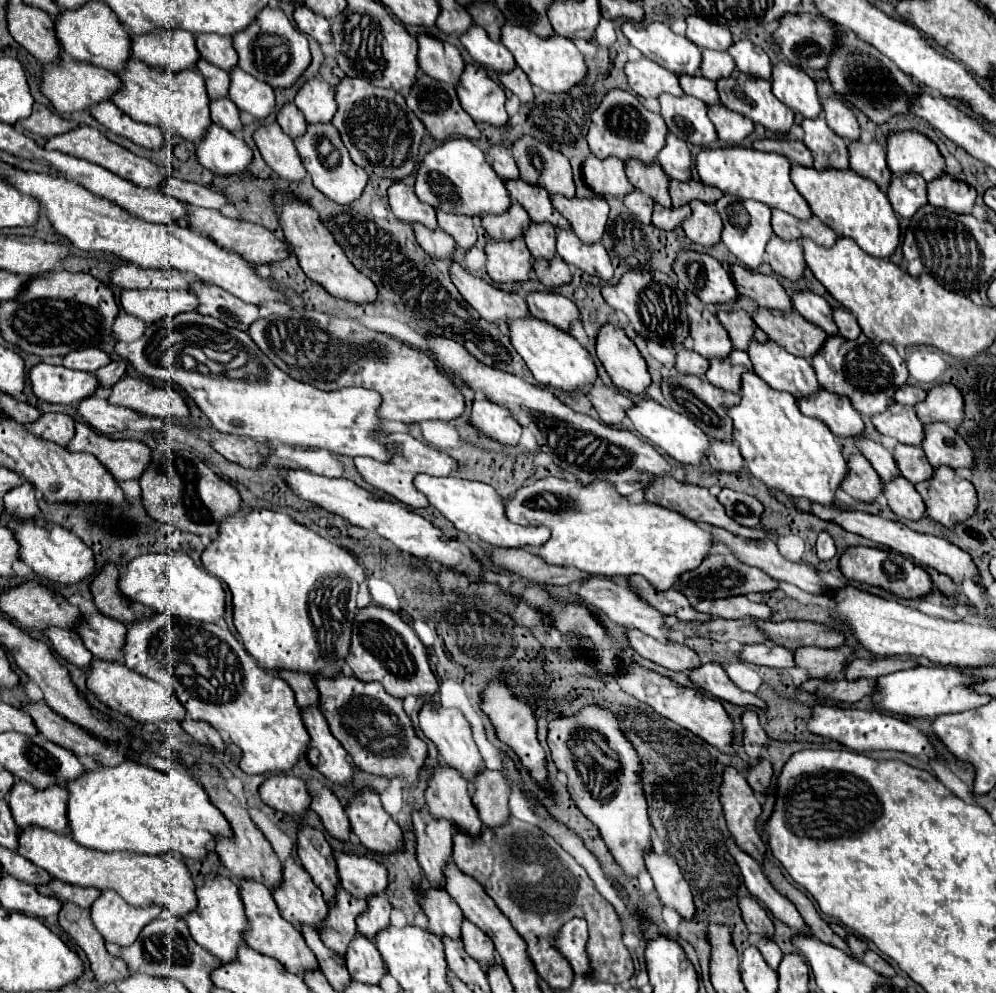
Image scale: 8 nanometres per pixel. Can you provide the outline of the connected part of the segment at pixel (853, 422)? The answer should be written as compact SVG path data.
M820 388L814 398L800 400L798 406L804 416L822 420L838 438L864 436L864 422L860 414L850 406L850 400L846 396L836 396Z

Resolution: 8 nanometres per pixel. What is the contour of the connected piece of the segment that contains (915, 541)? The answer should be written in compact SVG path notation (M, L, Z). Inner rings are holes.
M792 500L796 508L804 510L804 512L814 512L816 516L820 516L822 520L834 520L836 524L840 524L844 530L848 532L854 532L854 534L860 534L876 544L882 544L886 548L892 548L904 556L910 556L914 562L918 564L924 564L924 566L930 566L934 570L938 570L940 574L946 574L950 576L956 584L962 584L966 578L972 578L972 580L978 580L980 578L980 572L974 564L974 560L970 558L968 552L964 552L962 548L954 546L952 542L944 540L944 538L938 538L938 536L928 536L928 534L920 534L920 532L914 532L910 530L908 526L904 526L902 522L892 522L892 520L884 520L880 516L872 516L872 514L866 514L866 512L852 512L852 510L840 510L836 506L820 506L820 504L810 504L808 500Z

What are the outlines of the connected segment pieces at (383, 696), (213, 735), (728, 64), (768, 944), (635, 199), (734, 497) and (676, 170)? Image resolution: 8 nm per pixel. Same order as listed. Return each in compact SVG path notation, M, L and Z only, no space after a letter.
M338 676L338 678L316 678L316 686L320 692L320 712L328 720L330 732L340 740L344 750L352 756L354 766L368 774L376 776L386 776L386 778L402 778L408 784L418 784L422 766L426 764L428 758L428 746L422 738L416 736L412 722L408 714L402 708L402 700L390 696L384 692L382 684L378 682L360 682L358 678L348 678L348 676Z
M184 718L180 724L196 742L200 742L204 746L212 746L218 752L222 752L226 748L222 736L210 724L200 722L200 720L192 720L192 718Z
M702 50L702 76L706 76L708 80L716 82L720 78L730 78L730 74L734 74L736 64L732 60L730 54L726 52L714 52L714 50Z
M760 938L760 940L756 942L756 948L760 950L760 954L762 954L764 960L768 962L768 966L770 966L772 970L776 970L778 964L780 964L780 960L782 960L782 950L778 948L778 944L772 942L772 940Z
M634 190L634 192L630 192L628 196L624 196L622 202L626 204L626 208L630 208L630 212L636 216L638 222L650 224L652 210L654 210L654 202L650 200L650 196L646 196L646 194Z
M722 488L718 494L720 504L726 508L726 514L730 514L738 524L742 526L756 526L760 522L762 514L762 504L744 492L736 492L730 488Z
M668 134L666 146L658 154L658 162L662 162L662 170L668 178L686 182L690 178L690 166L692 166L692 154L684 140L676 138L674 134Z

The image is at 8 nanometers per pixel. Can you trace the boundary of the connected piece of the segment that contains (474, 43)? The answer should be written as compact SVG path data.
M476 24L464 34L460 36L460 42L464 44L464 48L468 50L468 54L482 66L488 70L494 70L498 74L506 74L512 72L516 68L514 56L508 52L506 46L492 42L486 32L482 28L478 28Z

